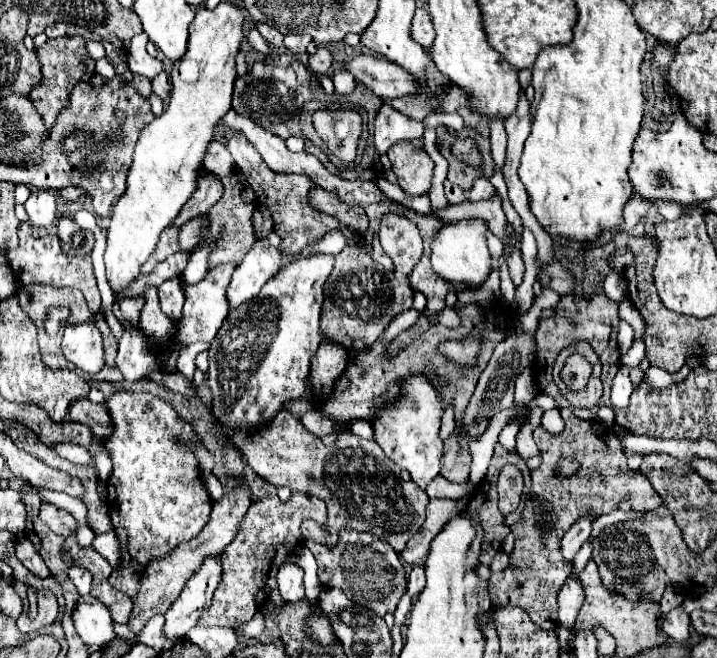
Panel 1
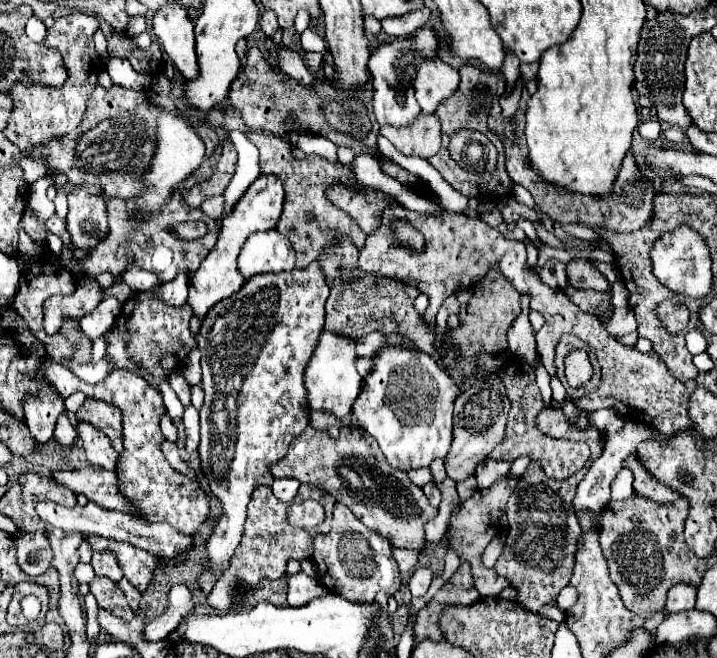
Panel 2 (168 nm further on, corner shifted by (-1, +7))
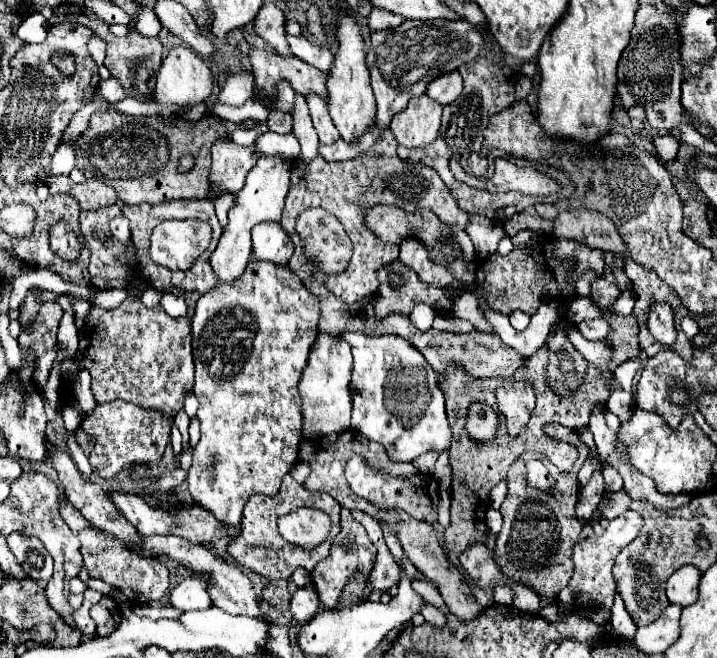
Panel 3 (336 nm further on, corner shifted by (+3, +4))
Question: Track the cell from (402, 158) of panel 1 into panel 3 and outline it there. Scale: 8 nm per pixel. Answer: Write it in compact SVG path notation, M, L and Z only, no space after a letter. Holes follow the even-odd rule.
M411 97L407 107L391 119L391 131L403 147L427 147L435 141L441 125L441 105L431 97Z

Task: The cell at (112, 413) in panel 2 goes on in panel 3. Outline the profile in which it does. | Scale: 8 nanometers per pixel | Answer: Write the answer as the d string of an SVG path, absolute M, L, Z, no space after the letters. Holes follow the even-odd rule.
M111 401L97 405L95 413L87 415L81 423L83 431L97 439L93 453L89 455L91 469L101 479L115 479L123 467L141 461L159 461L165 445L169 443L173 417L159 413L159 409L143 409L127 401Z

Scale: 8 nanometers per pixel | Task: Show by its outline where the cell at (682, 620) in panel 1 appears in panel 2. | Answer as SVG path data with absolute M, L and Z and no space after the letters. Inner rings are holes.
M673 586L667 594L667 604L665 604L665 612L673 614L673 612L685 612L685 610L693 610L695 608L695 594L697 590L693 586Z

